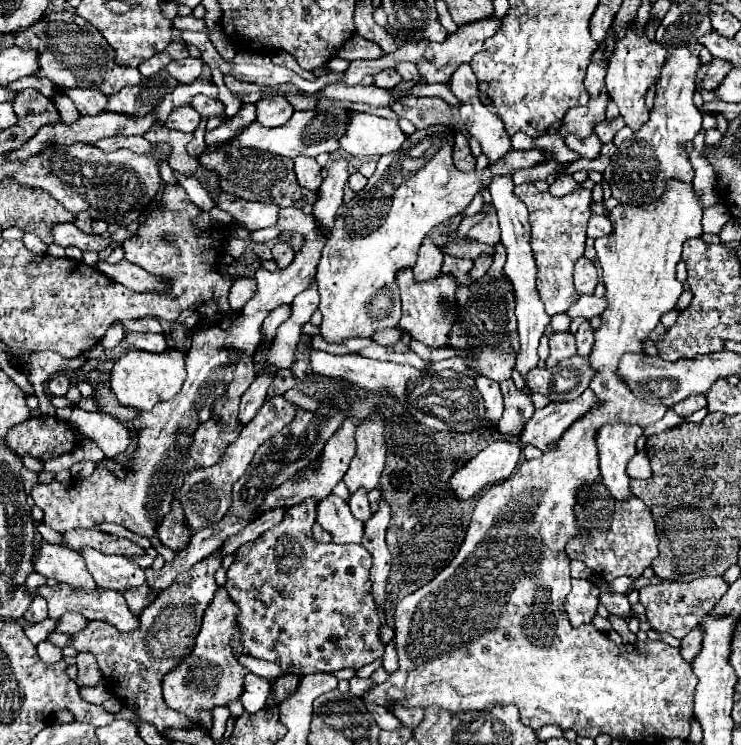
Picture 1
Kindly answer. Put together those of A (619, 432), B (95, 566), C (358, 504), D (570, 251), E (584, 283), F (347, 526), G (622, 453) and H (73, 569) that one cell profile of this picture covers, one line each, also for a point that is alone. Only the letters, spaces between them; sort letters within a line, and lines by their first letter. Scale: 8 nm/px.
A G
B
C
D
E
F
H

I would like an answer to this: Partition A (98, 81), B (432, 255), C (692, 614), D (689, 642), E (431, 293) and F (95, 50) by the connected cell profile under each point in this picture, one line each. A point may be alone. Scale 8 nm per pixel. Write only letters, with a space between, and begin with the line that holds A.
A F
B
C
D
E

